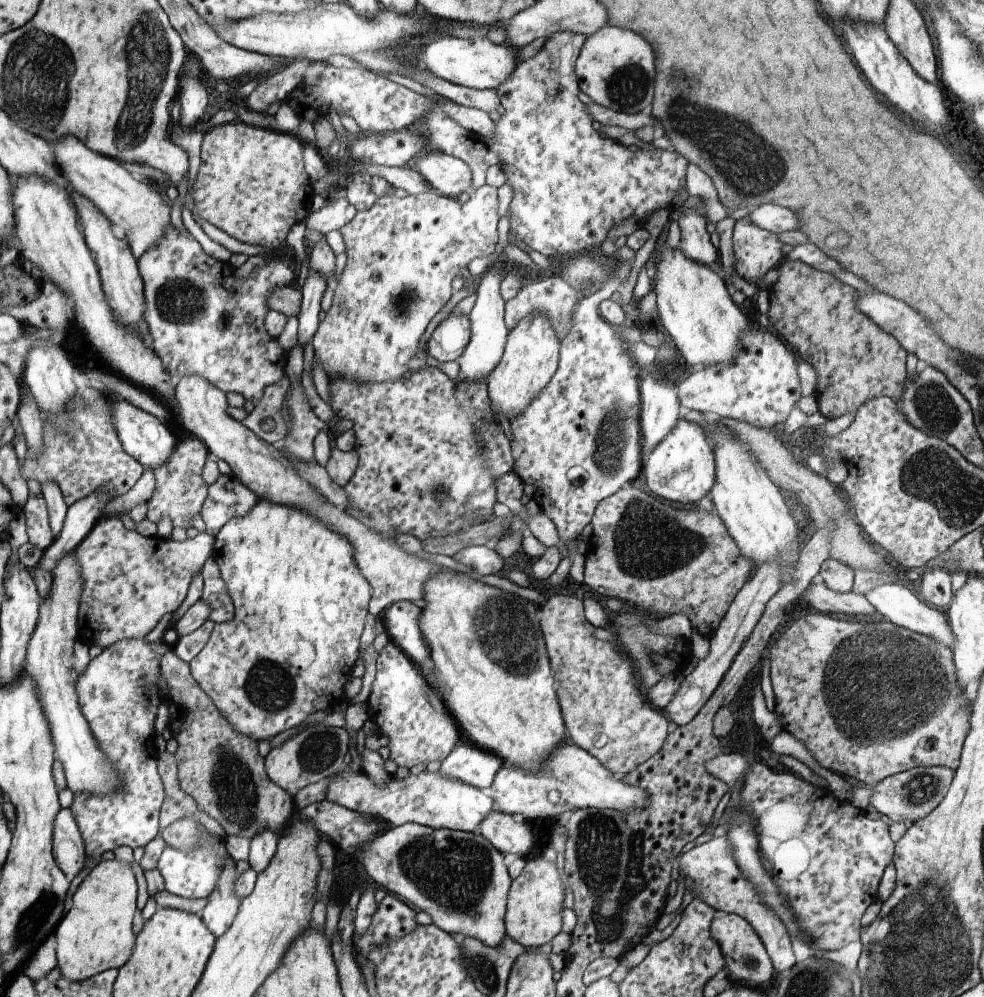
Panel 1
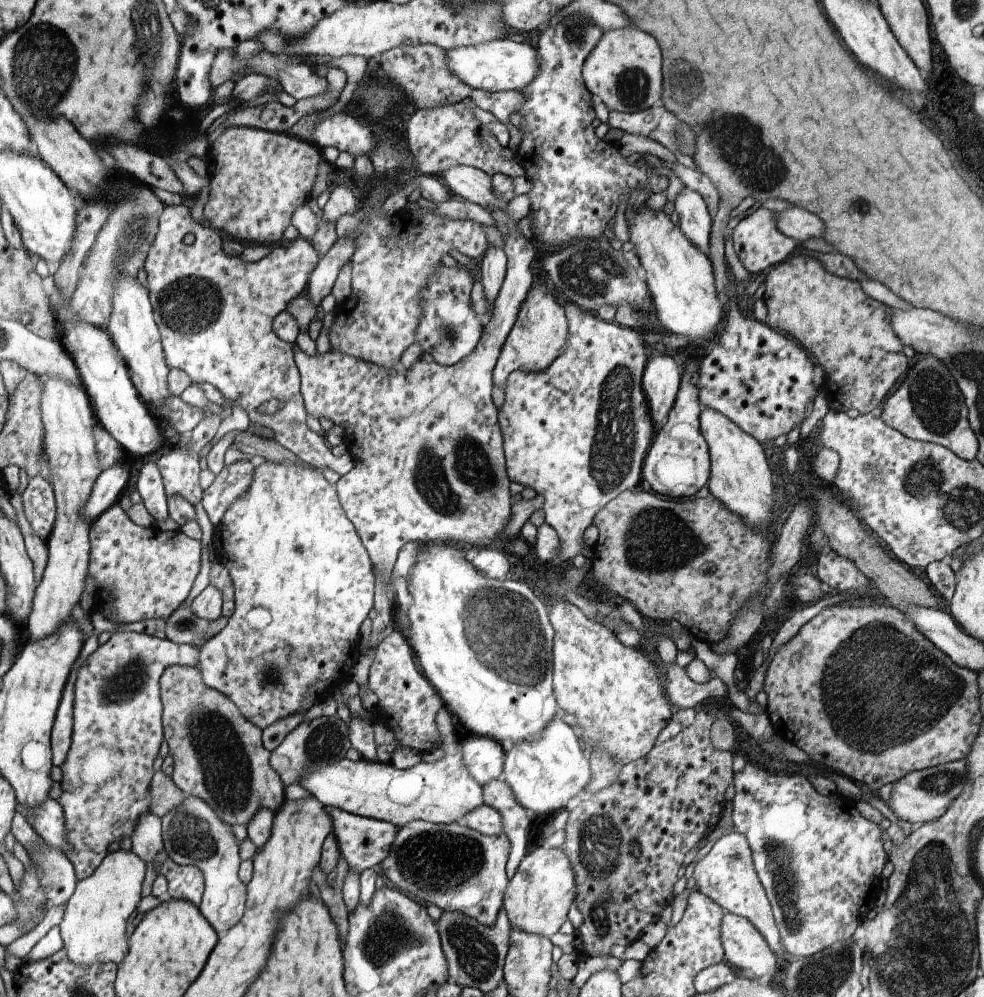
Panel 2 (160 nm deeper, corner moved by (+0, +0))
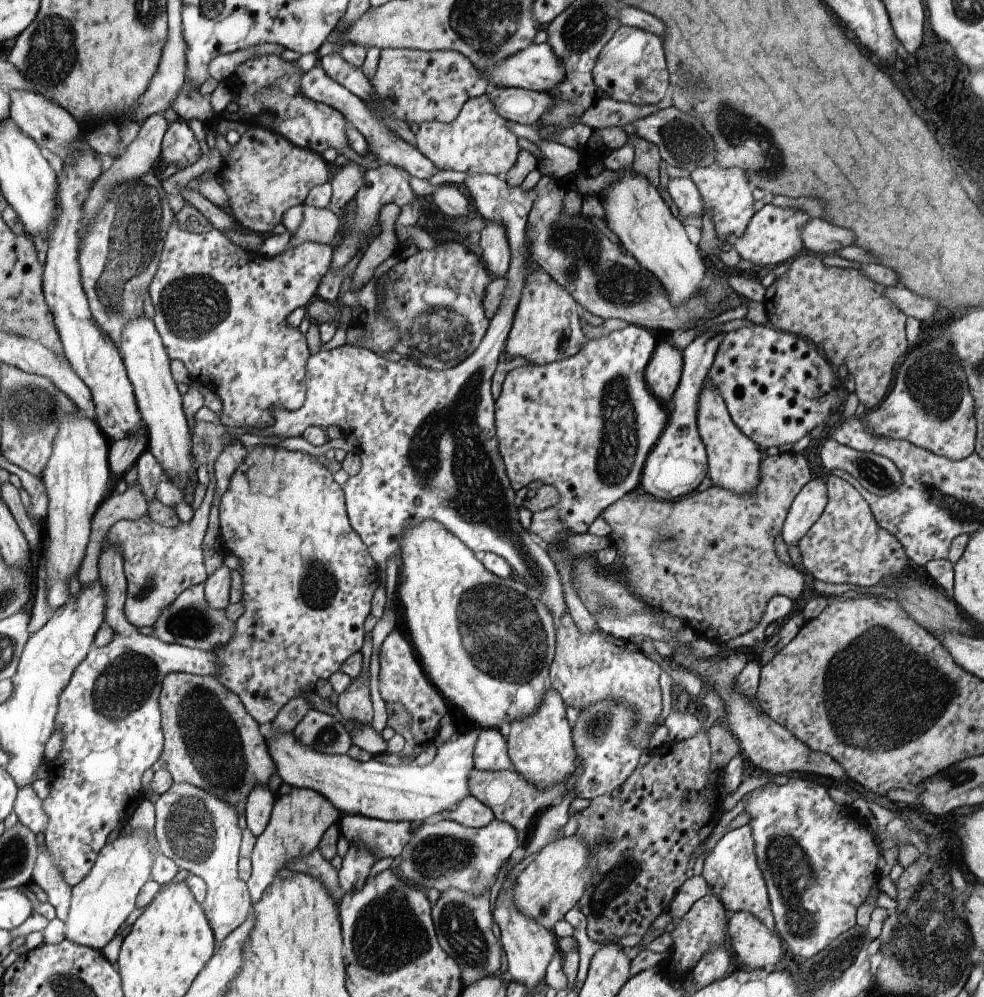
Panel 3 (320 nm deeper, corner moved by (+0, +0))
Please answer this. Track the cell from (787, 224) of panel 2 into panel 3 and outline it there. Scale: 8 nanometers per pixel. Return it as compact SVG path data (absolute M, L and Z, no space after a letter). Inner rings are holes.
M810 218L803 226L803 246L814 252L827 252L829 255L838 252L844 246L854 244L852 230L832 226L821 218Z

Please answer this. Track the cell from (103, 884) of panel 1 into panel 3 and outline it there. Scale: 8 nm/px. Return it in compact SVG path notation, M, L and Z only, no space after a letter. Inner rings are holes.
M144 829L131 830L129 834L118 835L112 842L101 848L92 870L81 880L76 887L71 888L71 905L68 918L65 920L65 938L76 944L97 948L102 951L114 937L118 928L125 924L128 914L132 914L134 900L144 884L150 880L150 872L153 872L153 862L159 854L158 839L149 835Z

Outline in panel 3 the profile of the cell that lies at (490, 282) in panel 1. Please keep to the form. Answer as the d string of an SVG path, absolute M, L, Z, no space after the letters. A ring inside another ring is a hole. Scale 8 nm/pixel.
M486 219L486 225L481 231L479 245L486 270L494 277L504 277L509 271L511 250L502 222Z

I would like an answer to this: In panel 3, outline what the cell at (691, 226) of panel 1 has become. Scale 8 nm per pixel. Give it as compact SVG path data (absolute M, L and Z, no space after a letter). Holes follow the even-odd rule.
M691 177L670 179L667 189L673 203L678 206L680 214L684 214L685 218L688 216L702 216L703 200Z

